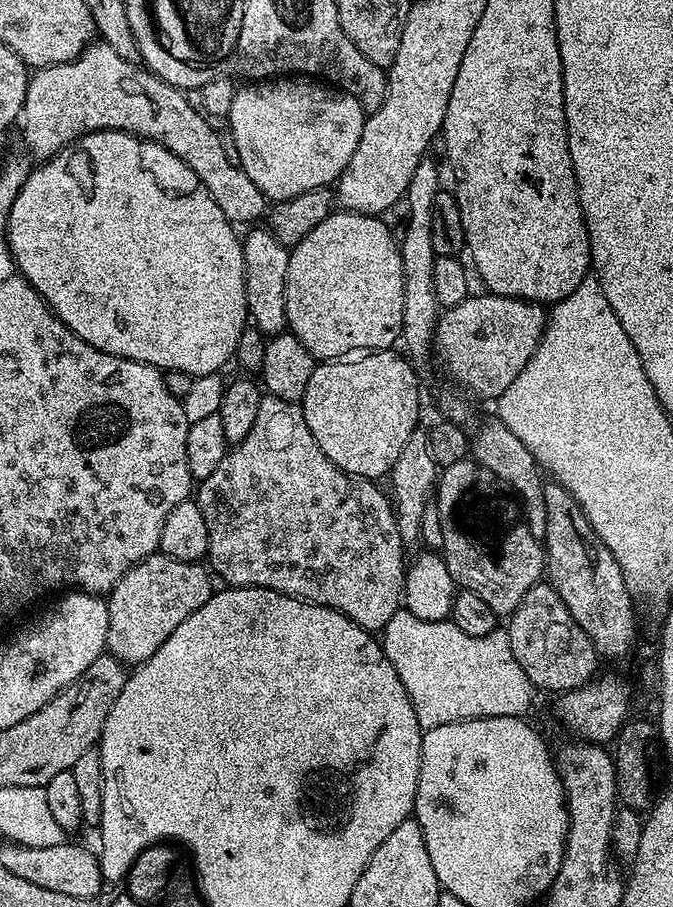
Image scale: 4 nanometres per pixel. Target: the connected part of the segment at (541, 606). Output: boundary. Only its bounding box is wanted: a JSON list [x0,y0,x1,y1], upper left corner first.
[507,582,597,694]

